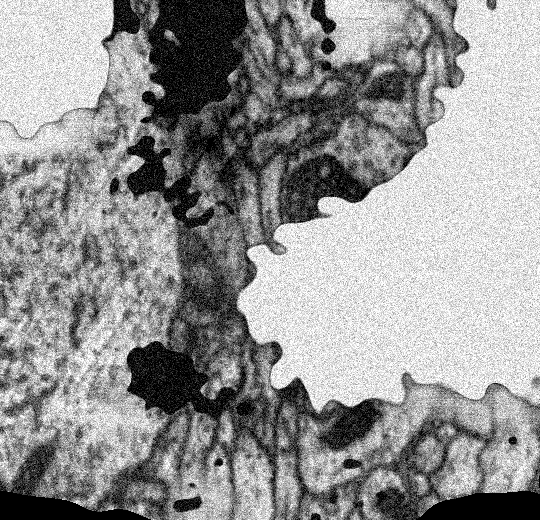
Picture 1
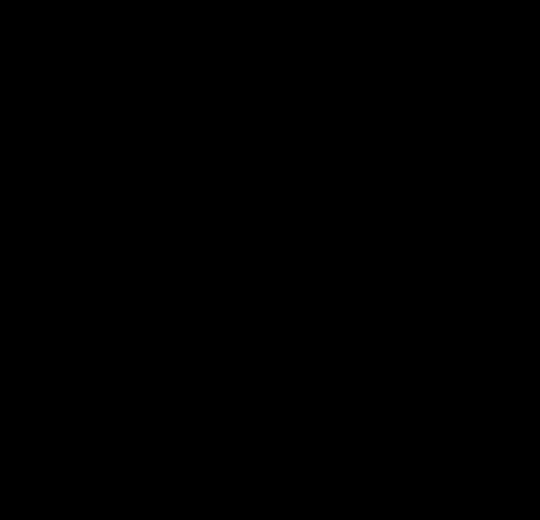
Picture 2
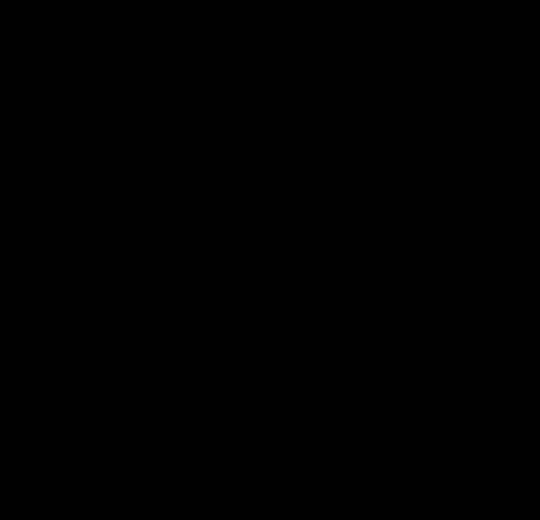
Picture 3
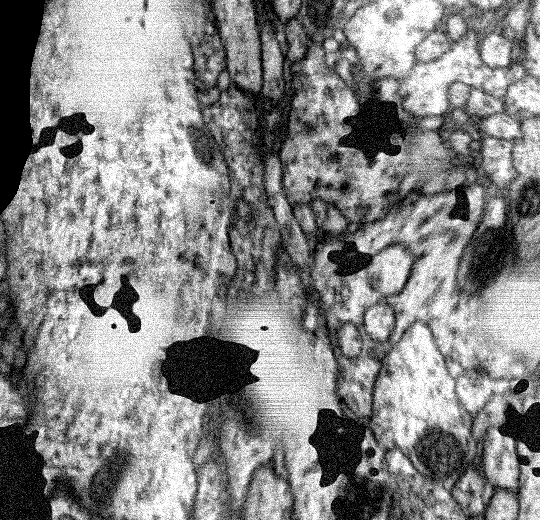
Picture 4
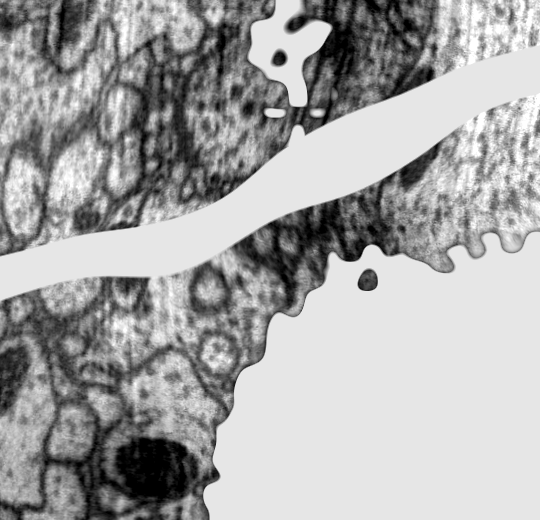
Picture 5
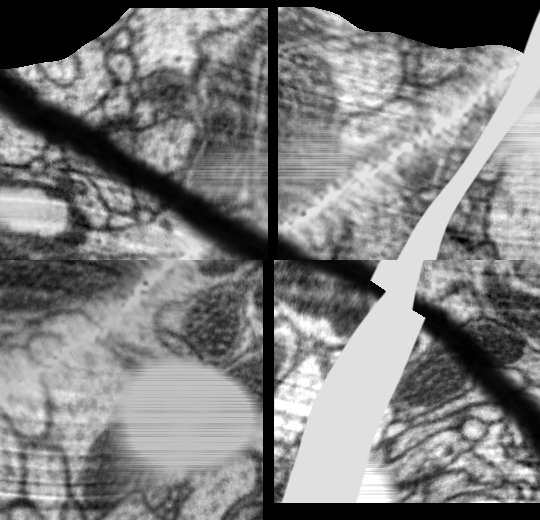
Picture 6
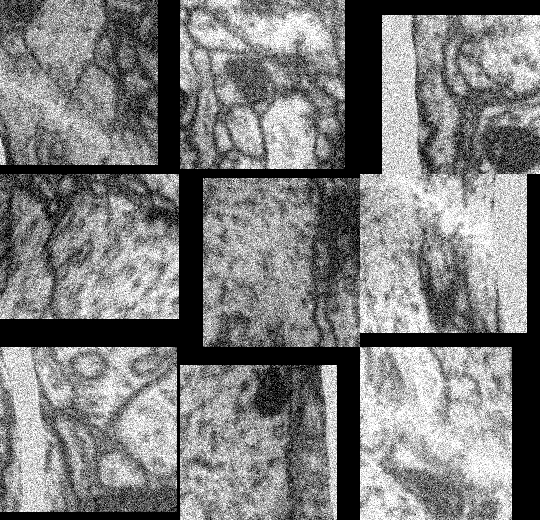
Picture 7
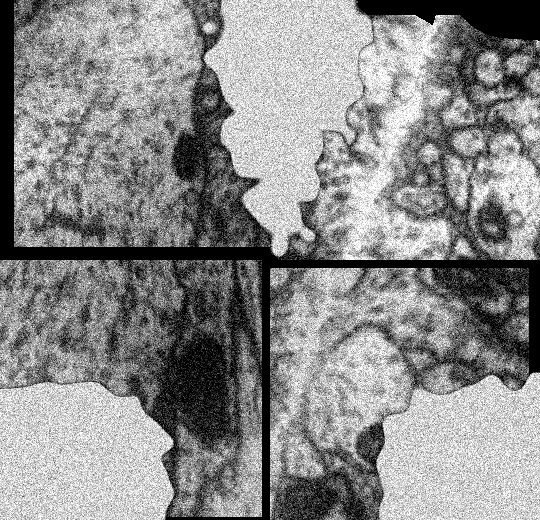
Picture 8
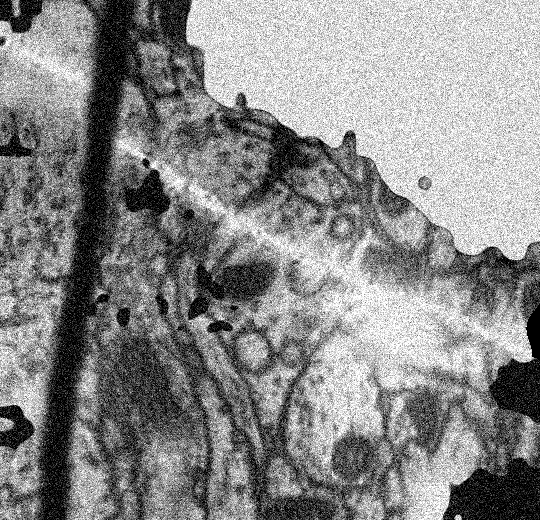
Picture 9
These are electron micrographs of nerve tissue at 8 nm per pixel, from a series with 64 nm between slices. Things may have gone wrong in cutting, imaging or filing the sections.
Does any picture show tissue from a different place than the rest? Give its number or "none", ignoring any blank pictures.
6

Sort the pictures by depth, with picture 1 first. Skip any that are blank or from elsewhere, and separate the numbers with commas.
1, 7, 9, 8, 4, 5

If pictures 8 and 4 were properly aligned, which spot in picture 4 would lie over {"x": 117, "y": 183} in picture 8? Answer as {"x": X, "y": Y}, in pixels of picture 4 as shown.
{"x": 147, "y": 197}

